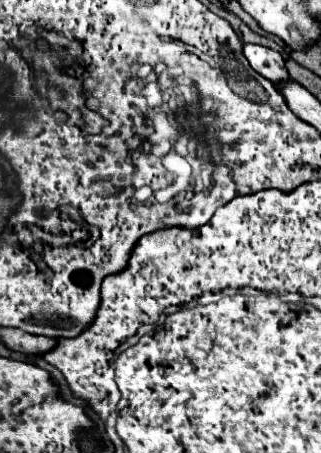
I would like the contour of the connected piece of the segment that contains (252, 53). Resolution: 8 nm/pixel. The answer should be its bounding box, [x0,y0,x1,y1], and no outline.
[244,44,290,90]

